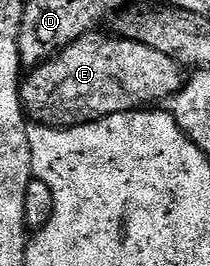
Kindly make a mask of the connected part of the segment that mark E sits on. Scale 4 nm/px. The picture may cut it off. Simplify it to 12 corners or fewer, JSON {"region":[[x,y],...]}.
{"region":[[84,35],[27,72],[33,124],[163,104],[186,79],[138,41]]}

